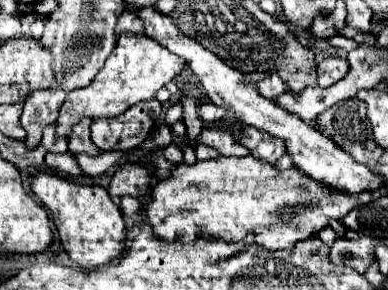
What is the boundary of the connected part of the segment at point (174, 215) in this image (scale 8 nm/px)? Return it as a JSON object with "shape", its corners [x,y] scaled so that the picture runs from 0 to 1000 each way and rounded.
{"shape":[[[559,541],[503,569],[456,569],[441,610],[405,617],[369,734],[405,824],[508,831],[575,824],[585,838],[652,817],[688,866],[740,859],[812,817],[853,755],[884,755],[920,714],[925,672],[853,652],[771,583],[714,590],[698,562],[637,541]]]}

